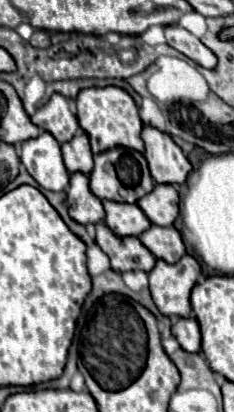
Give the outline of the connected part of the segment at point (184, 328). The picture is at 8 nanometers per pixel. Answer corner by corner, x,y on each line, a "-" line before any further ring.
194,317
188,319
174,319
172,325
172,335
180,343
180,347
188,353
198,353
200,351
200,327

